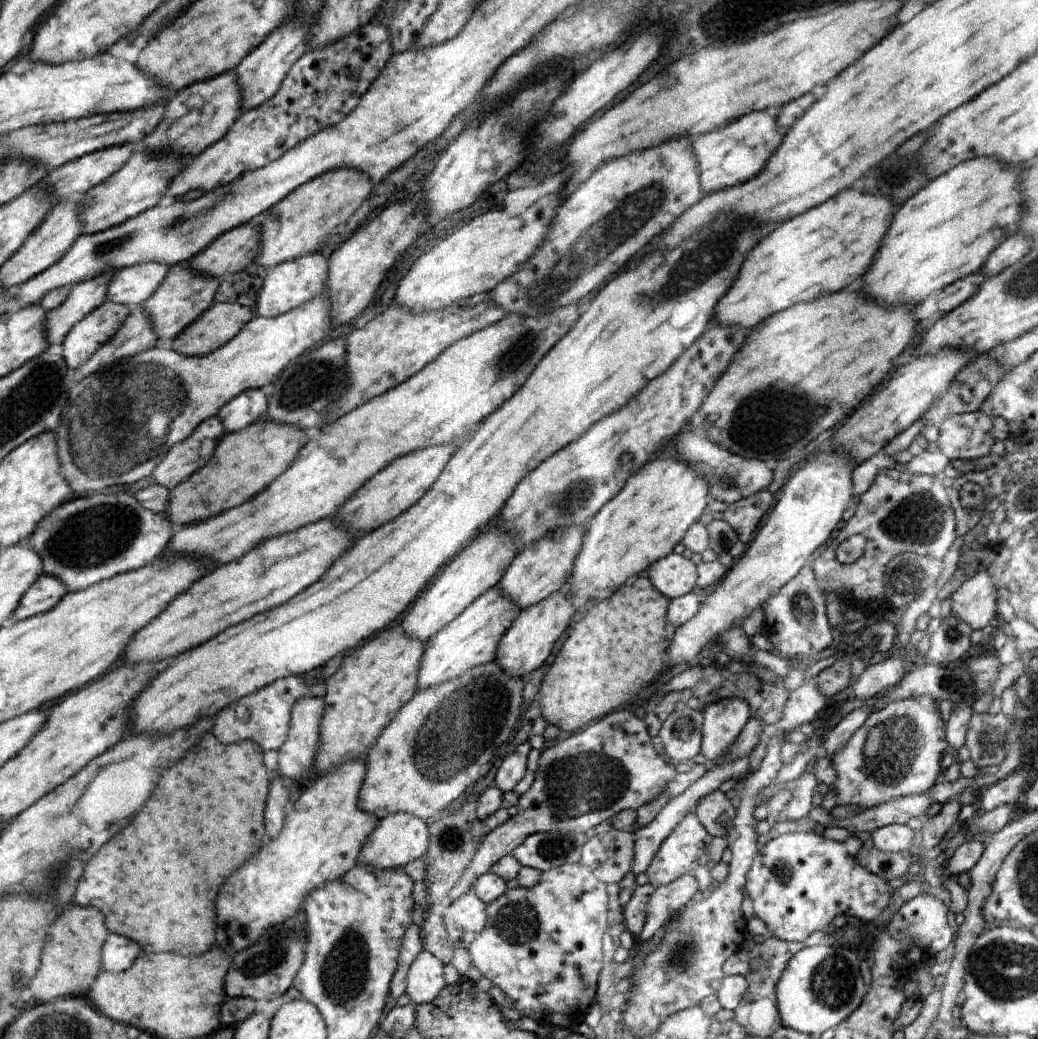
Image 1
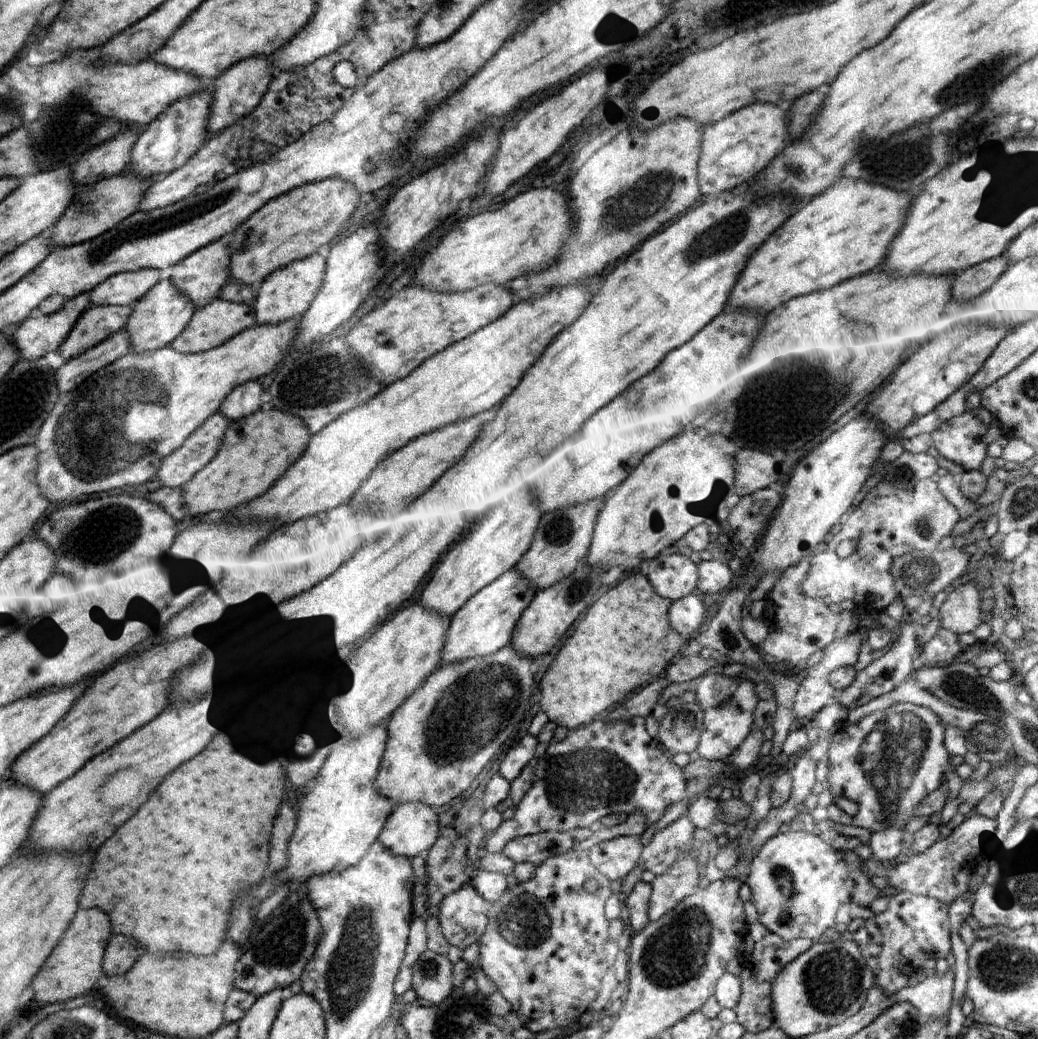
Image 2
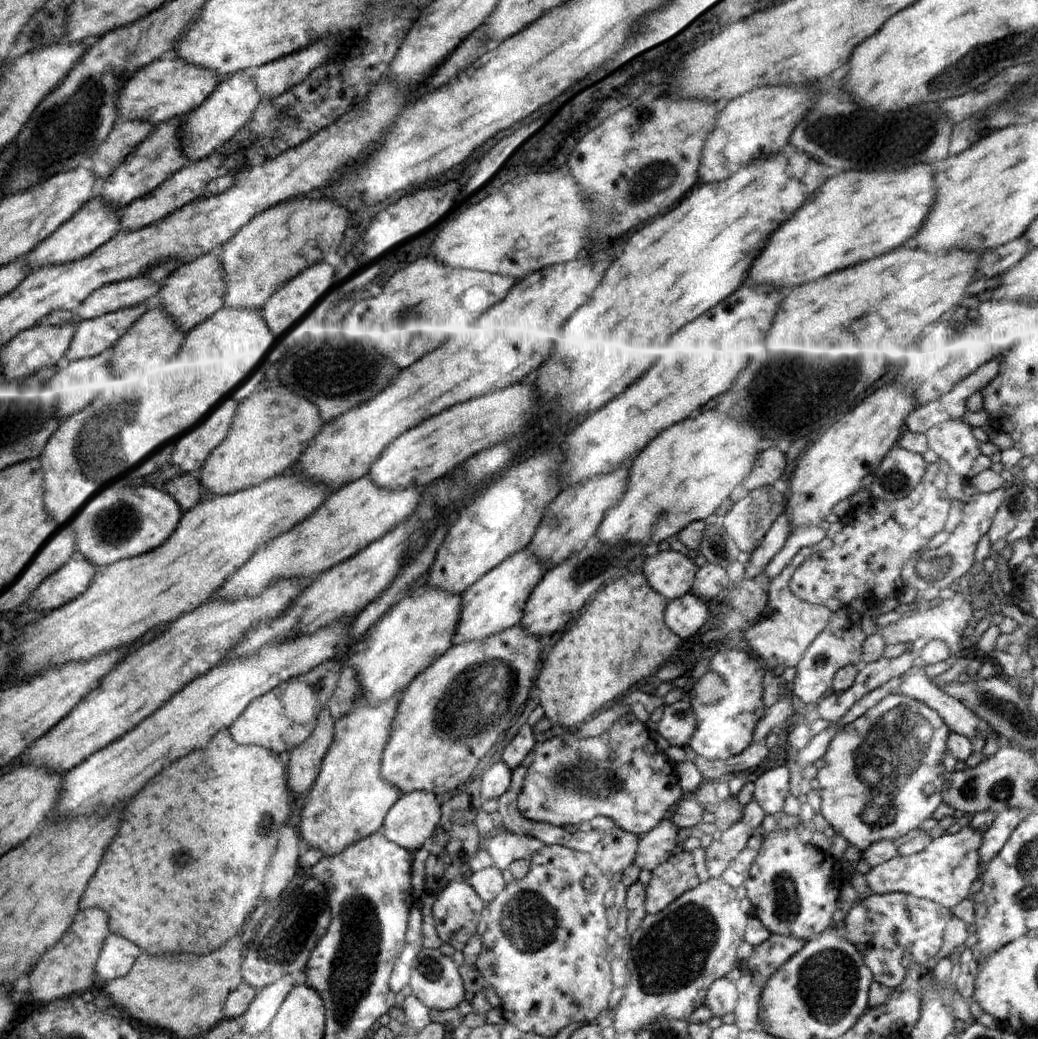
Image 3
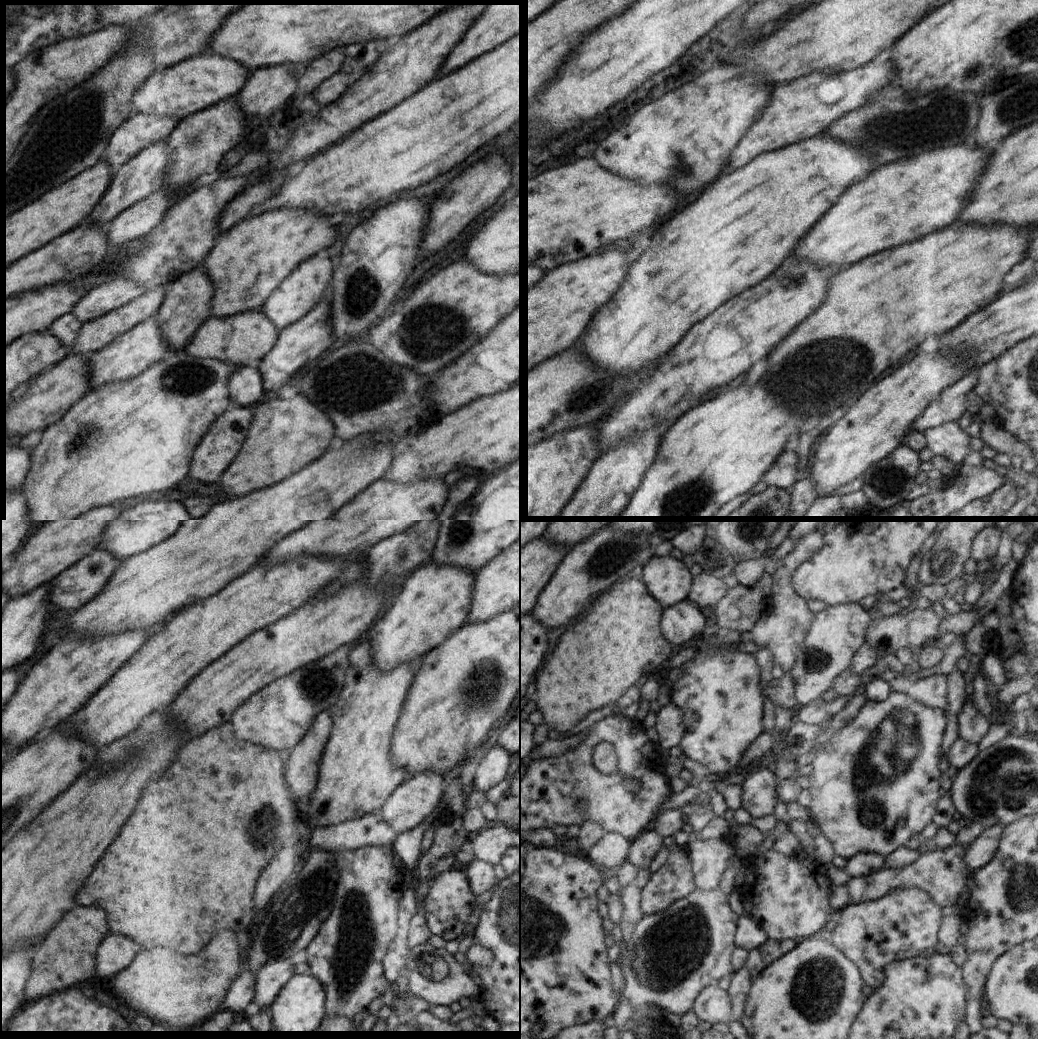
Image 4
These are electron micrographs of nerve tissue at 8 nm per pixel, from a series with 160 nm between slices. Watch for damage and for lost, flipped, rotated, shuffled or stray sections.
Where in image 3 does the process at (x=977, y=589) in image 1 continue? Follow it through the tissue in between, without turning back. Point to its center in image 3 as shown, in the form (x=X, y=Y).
(x=946, y=623)

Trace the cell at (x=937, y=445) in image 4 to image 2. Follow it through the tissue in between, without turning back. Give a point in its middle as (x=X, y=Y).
(x=963, y=440)

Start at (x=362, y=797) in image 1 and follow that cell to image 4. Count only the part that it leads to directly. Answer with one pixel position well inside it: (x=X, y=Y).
(x=464, y=686)

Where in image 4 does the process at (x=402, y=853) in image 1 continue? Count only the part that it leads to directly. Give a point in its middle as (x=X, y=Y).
(x=411, y=805)

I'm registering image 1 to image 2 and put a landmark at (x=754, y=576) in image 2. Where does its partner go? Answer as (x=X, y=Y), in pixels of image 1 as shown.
(x=750, y=577)

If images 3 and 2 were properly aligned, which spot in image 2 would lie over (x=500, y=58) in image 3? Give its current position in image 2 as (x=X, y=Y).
(x=497, y=53)

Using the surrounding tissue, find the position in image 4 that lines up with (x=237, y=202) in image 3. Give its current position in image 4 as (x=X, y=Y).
(x=242, y=200)

